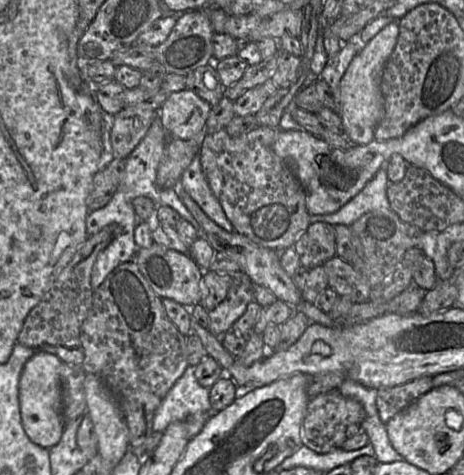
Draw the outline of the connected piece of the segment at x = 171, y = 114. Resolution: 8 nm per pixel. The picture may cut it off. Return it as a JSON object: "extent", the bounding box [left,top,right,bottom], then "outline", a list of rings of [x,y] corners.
{"extent":[158,90,211,140],"outline":[[[192,90],[172,92],[158,110],[170,138],[200,140],[206,132],[211,105]]]}

